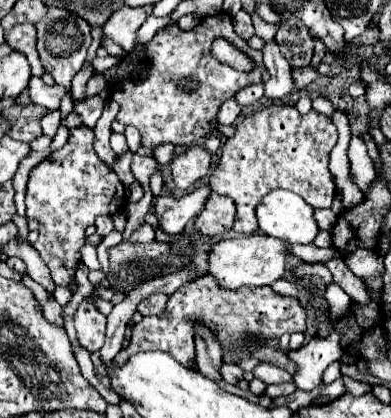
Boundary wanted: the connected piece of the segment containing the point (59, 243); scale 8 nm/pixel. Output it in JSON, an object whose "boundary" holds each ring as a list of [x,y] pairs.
{"boundary":[[[87,125],[71,129],[69,141],[57,149],[51,159],[41,161],[27,183],[27,217],[39,221],[39,239],[33,247],[47,263],[55,285],[69,287],[81,265],[81,249],[85,247],[85,227],[93,225],[99,215],[115,215],[125,209],[127,191],[115,171],[103,163],[93,149],[93,129]]]}

